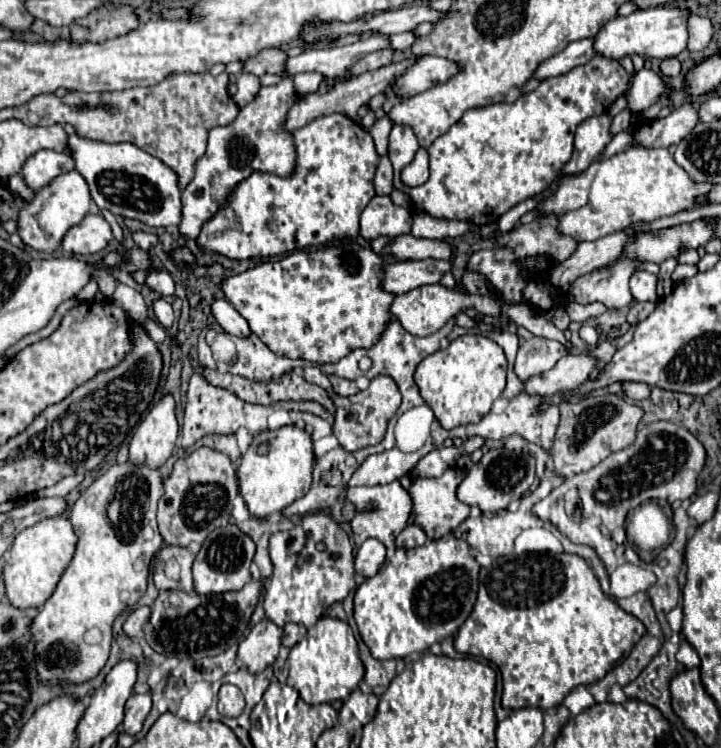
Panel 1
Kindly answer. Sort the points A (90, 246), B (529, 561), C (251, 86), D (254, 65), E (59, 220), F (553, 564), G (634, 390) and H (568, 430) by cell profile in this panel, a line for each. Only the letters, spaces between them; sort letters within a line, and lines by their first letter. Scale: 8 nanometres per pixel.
A
B F
C
D
E
G
H

